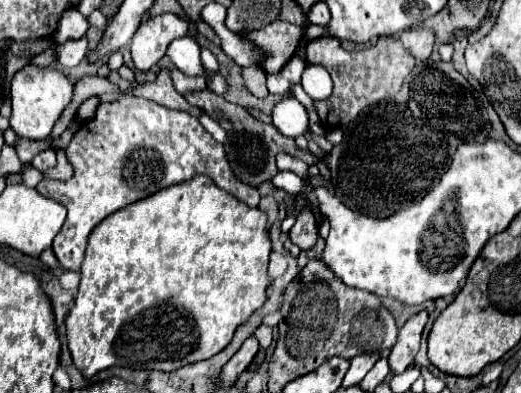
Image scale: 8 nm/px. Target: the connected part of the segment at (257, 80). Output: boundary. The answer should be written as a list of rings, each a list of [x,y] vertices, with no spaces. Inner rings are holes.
[[[249,66],[249,68],[243,68],[241,70],[241,76],[243,76],[243,84],[245,88],[257,96],[257,98],[265,98],[269,92],[267,92],[267,86],[265,86],[265,72],[259,68],[259,66]]]

